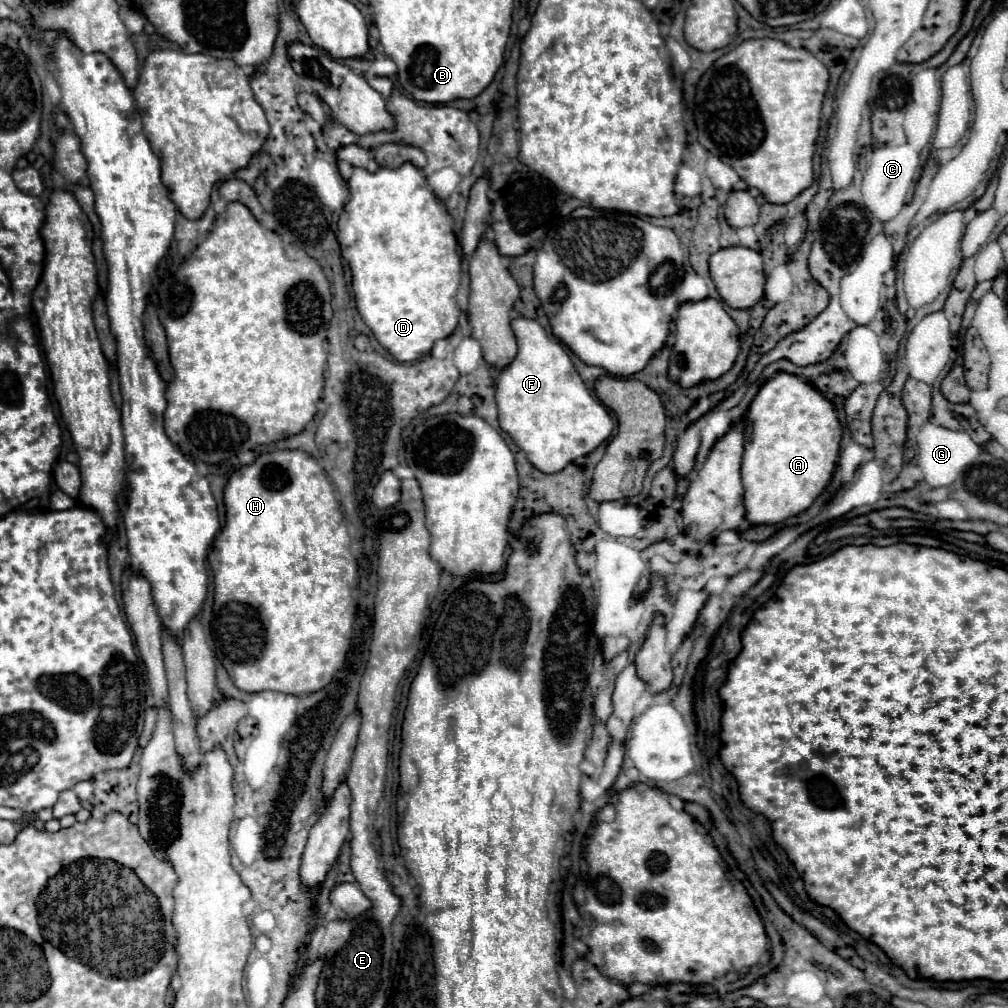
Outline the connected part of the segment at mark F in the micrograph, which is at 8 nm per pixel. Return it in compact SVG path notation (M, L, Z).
M516 317L512 329L518 341L518 355L498 375L496 403L500 427L536 469L558 473L568 463L602 445L612 435L614 425L605 406L586 389L562 343L550 339L534 319Z

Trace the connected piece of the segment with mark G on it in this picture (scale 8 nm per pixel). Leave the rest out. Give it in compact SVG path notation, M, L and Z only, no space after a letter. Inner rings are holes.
M924 425L924 429L920 429L920 433L916 435L916 441L918 441L918 465L924 473L924 479L926 483L934 489L934 487L948 487L956 481L958 473L972 465L974 459L982 453L982 447L976 445L970 437L970 433L964 433L964 431L950 431L950 429L944 429L940 425Z

